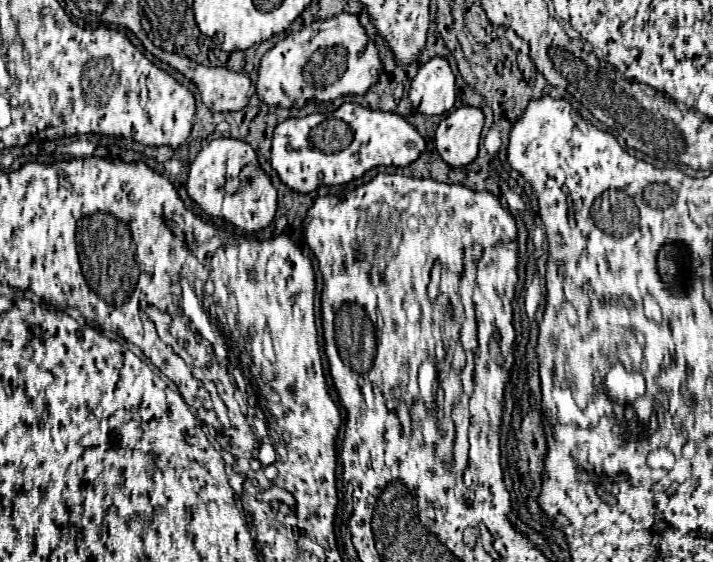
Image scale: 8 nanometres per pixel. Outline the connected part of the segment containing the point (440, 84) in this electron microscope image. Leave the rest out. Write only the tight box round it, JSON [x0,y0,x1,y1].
[409,57,455,115]

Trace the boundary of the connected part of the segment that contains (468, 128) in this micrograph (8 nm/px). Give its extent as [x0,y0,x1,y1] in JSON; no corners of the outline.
[435,107,483,167]

